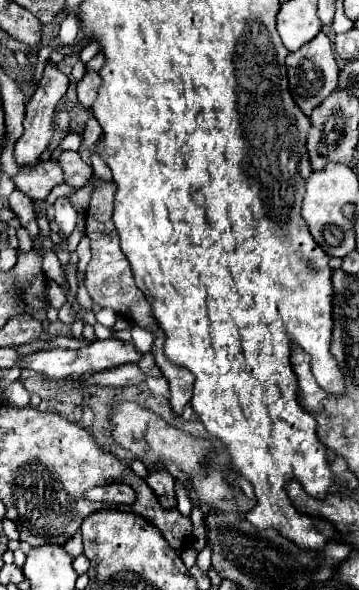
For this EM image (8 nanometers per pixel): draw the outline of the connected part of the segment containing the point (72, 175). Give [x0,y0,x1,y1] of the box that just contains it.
[56,150,92,188]

